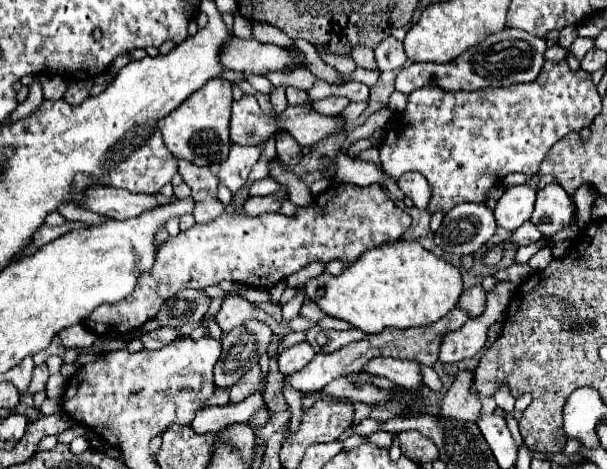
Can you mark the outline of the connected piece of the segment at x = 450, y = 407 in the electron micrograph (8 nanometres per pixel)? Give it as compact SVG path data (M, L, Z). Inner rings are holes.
M461 370L455 376L453 386L449 388L439 416L447 416L447 418L457 418L457 420L477 420L479 412L481 412L481 402L477 392L473 392L473 384L475 384L475 376L471 370Z

